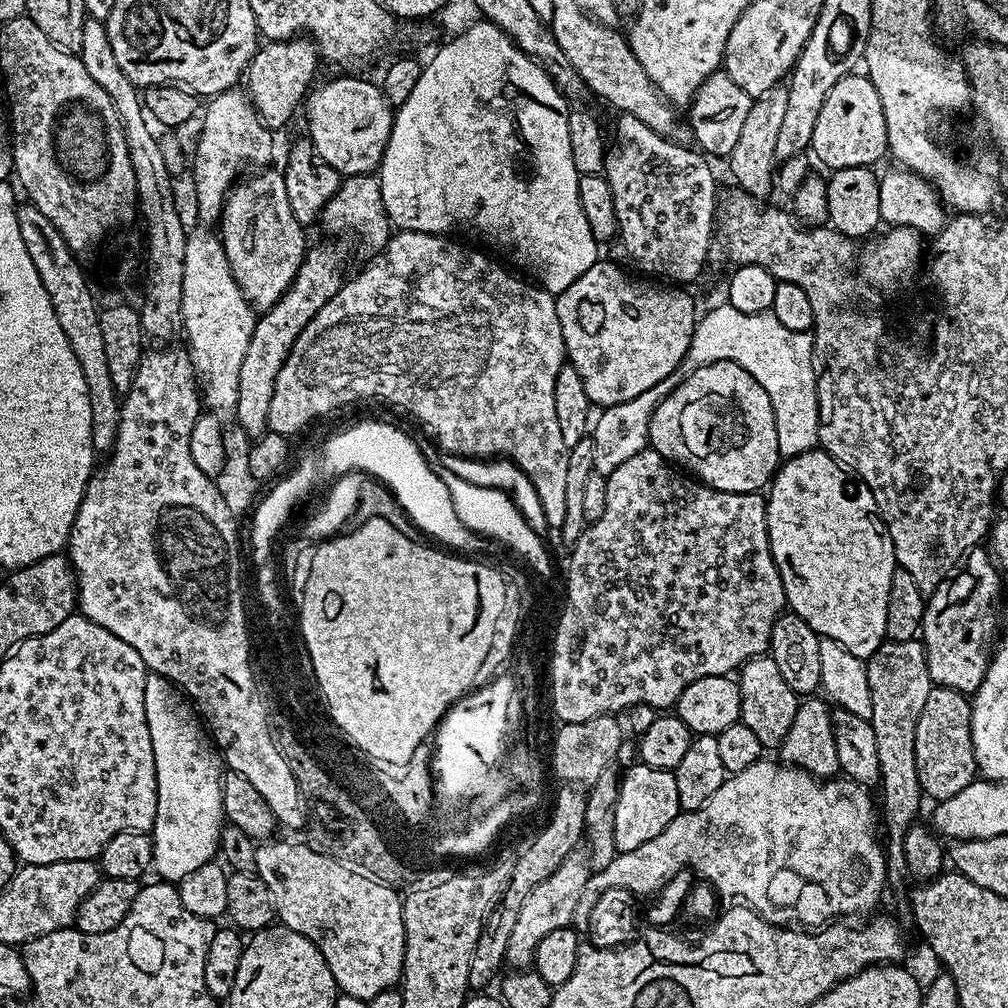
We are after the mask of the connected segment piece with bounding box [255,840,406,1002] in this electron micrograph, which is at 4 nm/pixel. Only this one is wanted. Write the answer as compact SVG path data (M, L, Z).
M266 840L255 850L256 874L273 895L277 919L285 928L302 934L326 958L330 974L334 974L337 989L345 996L367 1002L374 994L396 988L404 975L404 901L391 884L383 884L367 872L357 872L348 864L340 864L332 856L317 852L309 843L274 842Z

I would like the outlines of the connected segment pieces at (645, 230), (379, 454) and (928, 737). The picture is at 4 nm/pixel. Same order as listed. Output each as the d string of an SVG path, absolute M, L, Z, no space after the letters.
M620 114L615 118L616 133L613 134L612 140L610 136L602 175L610 186L610 192L614 194L614 245L616 244L617 254L621 256L619 259L629 260L637 268L635 271L645 277L688 286L684 284L699 278L700 271L708 260L708 243L711 242L712 236L714 240L718 195L716 176L707 164L709 161L699 151L691 147L683 148L680 144L671 144L673 141L669 137L659 136L654 130L650 130L650 126L646 126L646 122L638 122L634 114Z
M362 422L334 435L327 442L324 452L323 467L328 467L334 476L368 470L374 472L375 479L389 478L389 491L404 509L405 515L412 524L436 538L437 543L466 554L474 554L474 551L483 548L483 537L460 522L446 484L431 470L415 441L400 429L384 422Z
M937 688L930 690L926 702L922 706L922 714L918 718L918 730L914 738L914 754L918 762L918 782L921 793L928 796L932 802L939 802L946 798L954 798L958 790L966 790L972 781L977 779L976 759L974 758L974 746L970 738L970 714L972 713L972 701L965 693L949 688Z

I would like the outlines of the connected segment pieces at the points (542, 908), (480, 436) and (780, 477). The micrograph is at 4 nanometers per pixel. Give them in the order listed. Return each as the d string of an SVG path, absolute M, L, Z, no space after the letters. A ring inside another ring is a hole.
M580 850L571 852L554 874L545 882L536 884L530 894L522 902L518 910L518 918L510 932L507 942L505 963L516 970L527 969L535 961L536 948L542 939L553 930L569 927L573 921L575 908L579 903L582 890L590 875L587 855Z
M397 231L395 235L389 239L384 245L380 256L373 262L369 268L361 270L360 274L353 278L352 281L341 283L338 294L334 294L334 298L330 298L330 302L326 302L326 306L322 306L322 310L318 310L318 314L314 314L314 318L310 318L310 322L306 326L306 330L302 330L302 334L298 334L298 338L294 342L294 346L290 350L290 354L286 358L286 362L282 366L282 370L278 372L278 382L275 383L274 398L270 400L270 414L268 415L268 427L273 432L282 434L289 438L295 437L295 432L300 432L307 426L311 420L316 420L319 416L324 416L327 412L332 412L335 408L340 408L343 404L352 404L355 400L372 400L377 396L380 400L385 400L388 404L393 404L396 408L405 408L414 419L420 424L425 424L427 435L445 453L453 452L453 457L456 458L496 458L496 455L509 456L522 471L528 475L528 480L532 483L532 488L536 491L536 496L540 499L540 508L544 511L544 520L552 527L552 530L558 530L562 526L562 522L566 518L566 462L568 461L569 449L562 442L562 430L558 427L558 414L554 411L554 394L556 393L556 383L560 377L560 371L566 367L566 353L564 351L564 339L562 338L562 326L558 322L558 314L556 313L556 296L548 292L545 288L537 286L535 283L529 282L527 279L521 278L519 275L511 276L508 272L503 272L502 269L496 268L496 264L487 256L487 251L479 252L476 248L467 248L464 244L459 244L456 240L448 240L447 235L437 234L434 232L402 232Z
M813 450L787 457L766 492L768 541L782 578L787 607L801 616L816 635L838 642L867 662L886 640L886 606L890 578L898 566L888 527L876 509L870 486L857 482L829 452Z

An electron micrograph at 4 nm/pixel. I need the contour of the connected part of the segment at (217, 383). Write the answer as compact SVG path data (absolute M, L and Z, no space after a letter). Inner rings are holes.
M200 227L204 228L189 233L183 259L183 329L189 337L186 342L192 366L203 382L203 403L213 415L227 418L236 413L238 377L258 318L230 270L219 237L206 229L209 227Z

